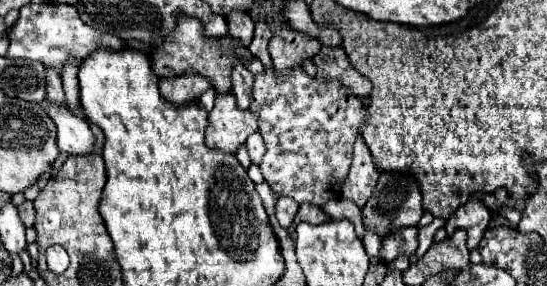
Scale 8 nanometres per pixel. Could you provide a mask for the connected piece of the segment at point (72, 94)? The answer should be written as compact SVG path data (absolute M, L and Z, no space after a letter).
M70 58L64 66L64 72L60 72L60 78L62 78L62 84L64 84L64 92L66 92L66 102L70 104L70 108L82 118L86 120L84 112L82 112L82 106L80 106L80 100L78 100L78 78L76 78L76 72L78 72L78 66L82 64L82 60L78 58Z

